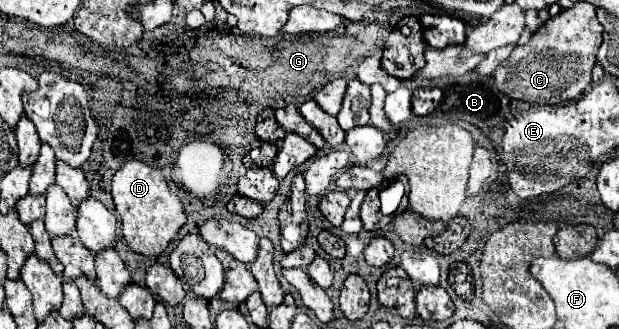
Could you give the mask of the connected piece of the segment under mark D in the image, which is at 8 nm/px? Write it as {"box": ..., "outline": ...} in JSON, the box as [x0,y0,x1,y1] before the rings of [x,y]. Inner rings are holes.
{"box":[112,161,186,257],"outline":[[[130,161],[114,173],[112,179],[114,209],[122,221],[122,235],[132,251],[144,257],[158,257],[164,253],[180,227],[186,223],[186,213],[180,199],[168,189],[162,171],[142,161]]]}

